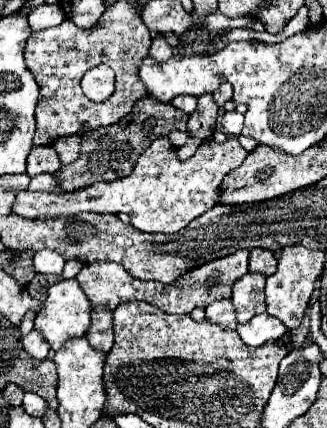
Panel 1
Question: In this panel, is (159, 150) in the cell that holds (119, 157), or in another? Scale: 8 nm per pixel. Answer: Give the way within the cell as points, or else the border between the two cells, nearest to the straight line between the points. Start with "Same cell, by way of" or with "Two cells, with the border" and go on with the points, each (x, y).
Two cells, with the border (65, 192), (72, 192), (99, 182), (108, 182), (127, 177), (132, 172), (140, 155), (156, 139), (168, 136)

